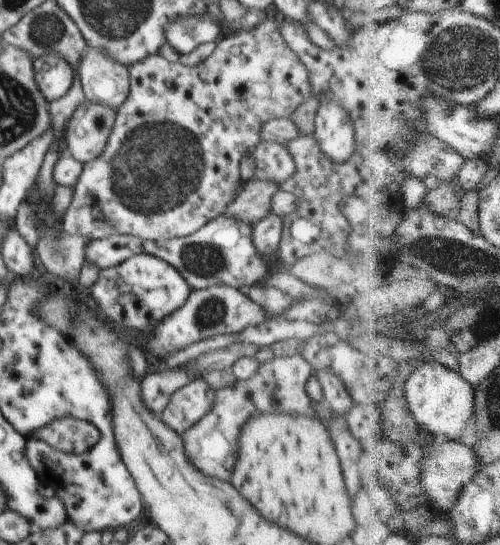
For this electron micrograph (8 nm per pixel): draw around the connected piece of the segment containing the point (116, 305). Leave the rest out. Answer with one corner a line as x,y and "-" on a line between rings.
141,253
114,267
101,269
90,293
99,305
98,312
109,322
135,330
150,329
165,315
185,304
190,293
181,273
162,258

